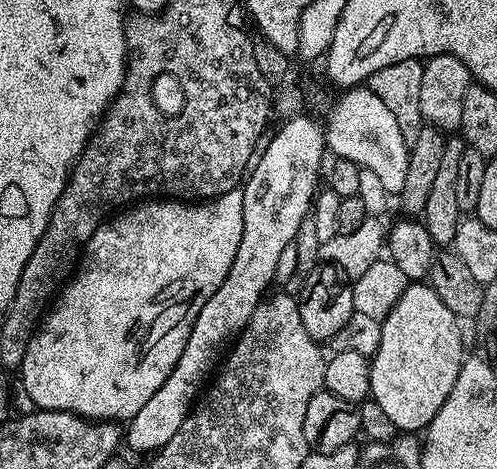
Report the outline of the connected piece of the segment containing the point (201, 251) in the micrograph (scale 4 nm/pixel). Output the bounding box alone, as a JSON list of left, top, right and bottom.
[19,188,243,423]

